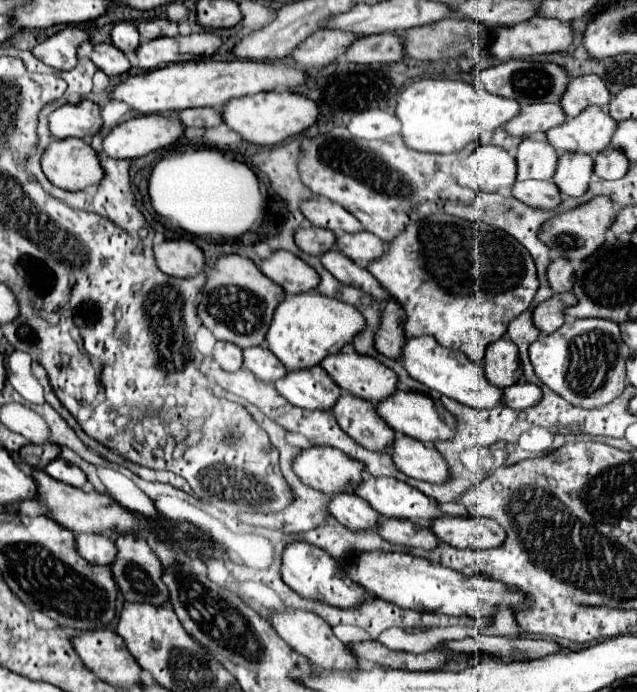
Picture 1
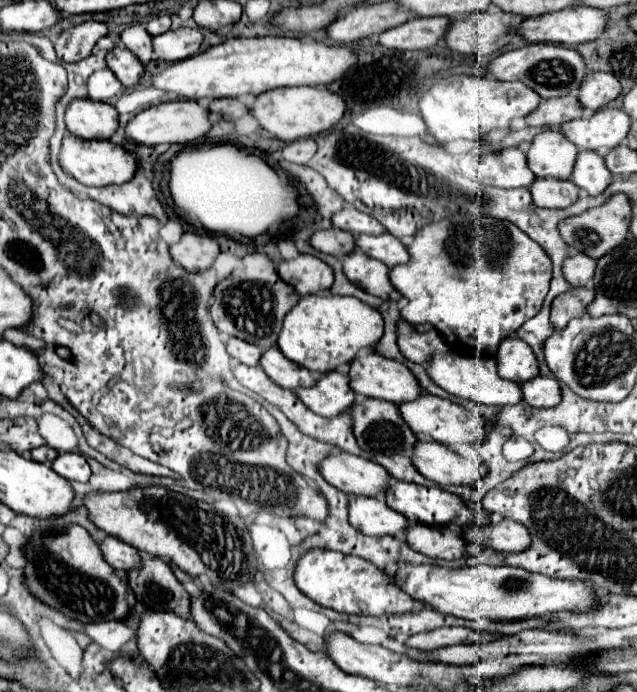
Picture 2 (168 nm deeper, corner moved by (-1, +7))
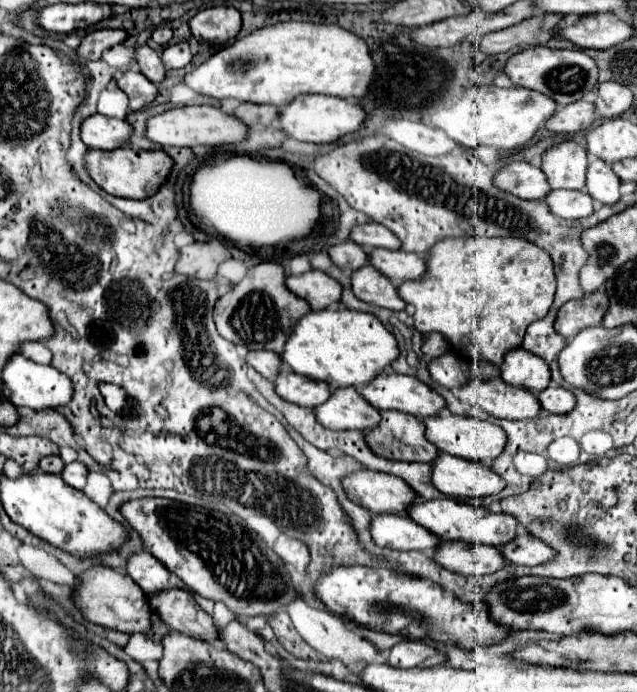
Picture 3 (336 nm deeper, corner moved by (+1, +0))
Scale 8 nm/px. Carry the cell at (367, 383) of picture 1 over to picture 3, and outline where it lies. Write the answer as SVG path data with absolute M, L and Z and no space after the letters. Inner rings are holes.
M392 371L378 375L378 379L372 379L360 393L370 405L380 411L396 409L418 419L440 415L446 409L446 399L432 387L414 377L398 375Z

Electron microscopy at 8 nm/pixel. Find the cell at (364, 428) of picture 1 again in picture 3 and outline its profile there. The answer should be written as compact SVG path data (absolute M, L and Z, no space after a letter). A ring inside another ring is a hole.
M382 411L380 425L366 433L366 439L376 455L394 461L432 463L440 455L440 449L426 439L424 421L402 411Z

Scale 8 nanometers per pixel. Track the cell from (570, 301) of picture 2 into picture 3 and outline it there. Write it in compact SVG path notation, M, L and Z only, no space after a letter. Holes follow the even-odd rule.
M596 291L578 301L564 303L558 311L554 327L562 337L572 339L580 329L600 325L606 311L608 311L608 295L606 291Z

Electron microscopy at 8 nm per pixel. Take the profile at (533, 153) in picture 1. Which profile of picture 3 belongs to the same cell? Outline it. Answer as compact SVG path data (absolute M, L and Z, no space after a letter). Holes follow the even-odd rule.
M574 141L554 145L542 155L542 171L552 189L584 189L586 169L586 149Z

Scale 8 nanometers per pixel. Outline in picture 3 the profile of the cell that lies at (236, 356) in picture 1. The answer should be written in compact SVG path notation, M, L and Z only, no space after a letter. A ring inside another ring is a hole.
M250 351L248 353L248 363L266 379L276 379L280 369L282 369L282 357L272 351Z

